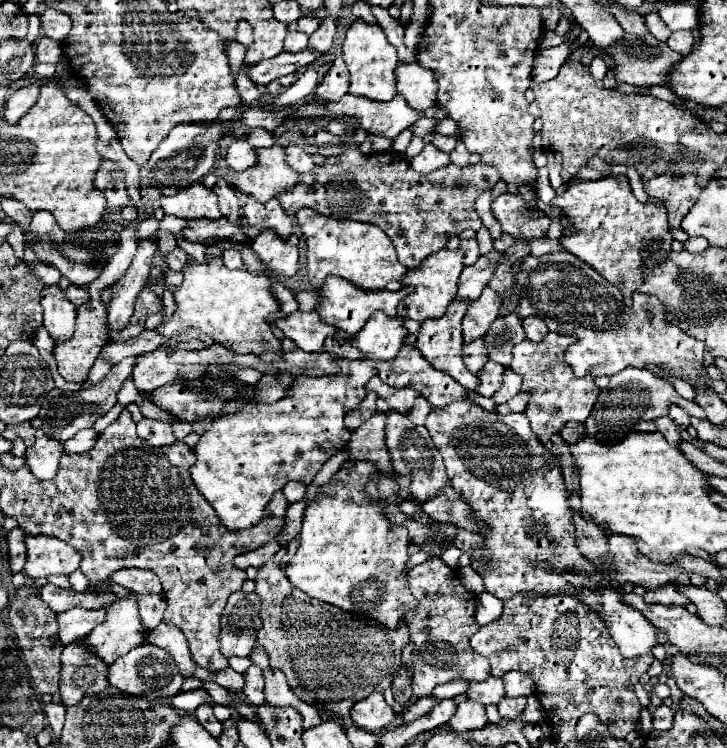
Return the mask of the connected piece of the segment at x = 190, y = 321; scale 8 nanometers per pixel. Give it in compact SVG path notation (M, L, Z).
M206 257L208 263L186 263L182 269L182 283L174 287L176 311L170 319L156 327L156 333L172 337L184 329L200 329L220 345L234 353L262 355L266 351L282 351L266 317L278 311L278 301L272 295L268 275L252 275L244 269L228 269L218 257Z

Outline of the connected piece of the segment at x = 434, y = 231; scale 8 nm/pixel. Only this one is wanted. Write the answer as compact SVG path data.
M350 147L342 155L328 157L322 165L302 173L294 189L278 195L278 199L286 213L310 207L320 215L378 225L394 243L402 265L414 269L424 257L444 249L450 237L460 235L464 229L478 231L482 227L474 201L484 189L492 189L498 181L498 171L482 163L472 167L448 165L446 169L438 169L438 173L420 175L410 169L406 155L362 155L358 147Z

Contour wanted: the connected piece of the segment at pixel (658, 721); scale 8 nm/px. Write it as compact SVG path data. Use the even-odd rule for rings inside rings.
M660 705L654 713L652 713L652 725L656 731L668 731L672 727L672 711L666 705Z

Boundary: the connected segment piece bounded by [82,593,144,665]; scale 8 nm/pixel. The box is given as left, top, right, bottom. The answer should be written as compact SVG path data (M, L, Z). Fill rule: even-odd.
M134 593L132 597L124 597L116 603L112 603L108 609L106 609L106 619L96 625L84 639L84 647L90 649L94 655L98 655L106 665L112 665L122 653L128 653L130 649L142 645L144 637L142 637L142 623L140 623L140 615L138 615L138 601L134 599Z

